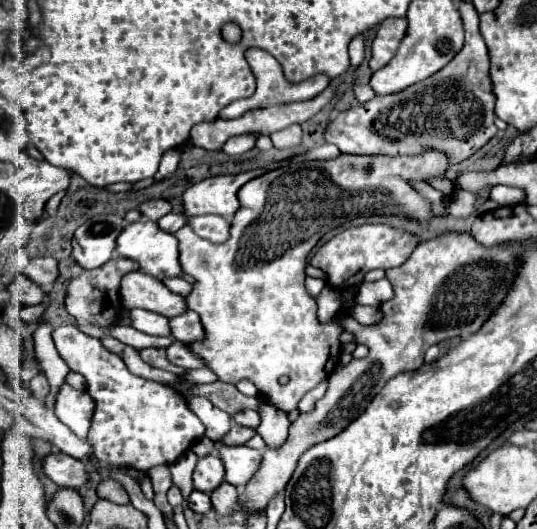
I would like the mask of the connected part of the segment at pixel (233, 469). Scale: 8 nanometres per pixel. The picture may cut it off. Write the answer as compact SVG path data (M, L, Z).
M217 445L221 461L225 463L225 481L243 487L249 483L249 479L257 473L263 453L251 447L227 447L227 445Z

